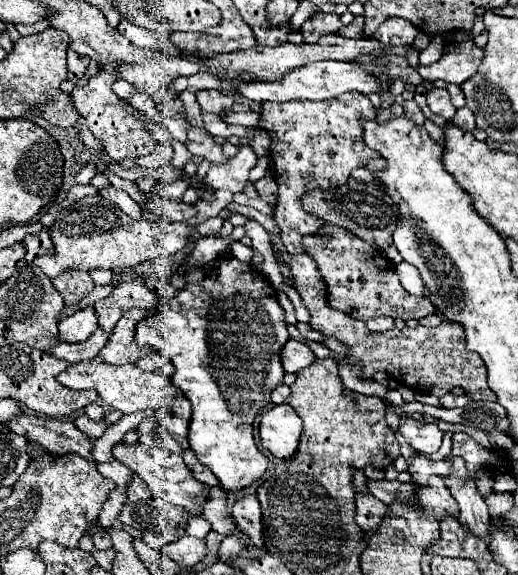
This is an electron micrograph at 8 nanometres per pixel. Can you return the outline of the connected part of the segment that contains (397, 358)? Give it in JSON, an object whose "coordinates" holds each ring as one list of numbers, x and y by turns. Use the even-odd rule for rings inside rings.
{"coordinates":[[279,252,279,262,287,264,291,280,295,290,299,292,305,308,311,314,311,328,323,332,325,336,335,336,337,340,343,340,347,348,351,348,351,360,363,362,363,376,371,376,381,370,389,378,393,378,399,386,411,388,413,392,425,392,441,398,443,394,449,394,455,386,463,388,465,394,471,400,487,400,495,402,497,396,487,388,487,374,483,360,465,348,465,332,455,322,445,322,435,328,391,328,387,332,371,332,365,328,365,322,355,320,343,312,335,312,329,308,323,292,323,280,319,276,319,270,315,268,315,262,307,254,287,254]]}

